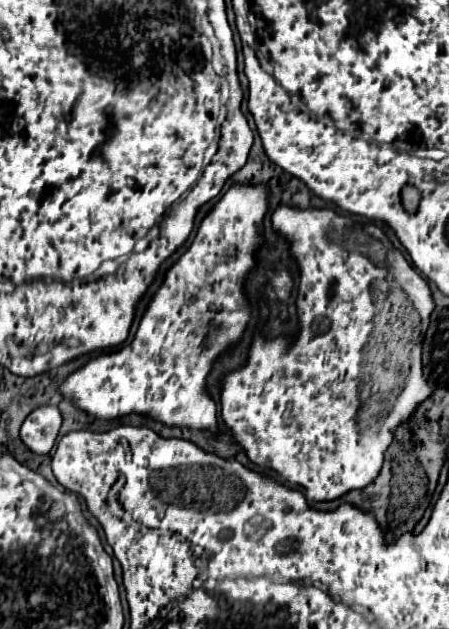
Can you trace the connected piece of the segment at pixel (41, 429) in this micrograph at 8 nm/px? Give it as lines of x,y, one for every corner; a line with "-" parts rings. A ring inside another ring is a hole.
57,406
35,408
21,426
21,440
37,454
47,454
59,434
61,414

